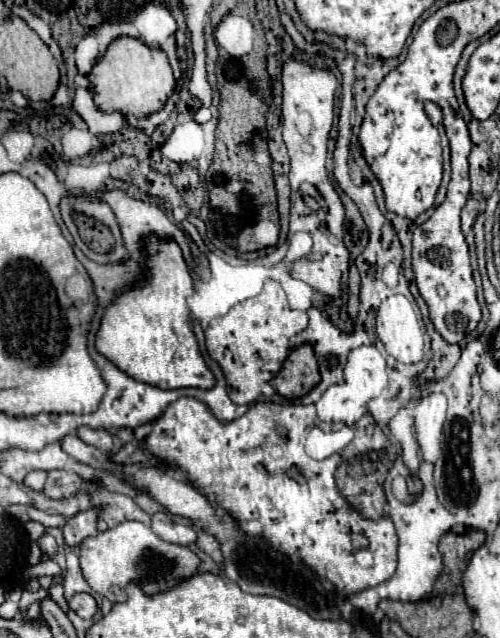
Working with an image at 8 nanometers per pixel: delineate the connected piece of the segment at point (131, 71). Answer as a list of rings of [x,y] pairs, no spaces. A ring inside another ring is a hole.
[[[129,35],[117,37],[109,43],[105,55],[93,65],[89,79],[91,87],[95,89],[99,109],[119,111],[135,117],[145,117],[163,109],[165,101],[175,89],[175,77],[167,53],[163,49],[153,49]]]

